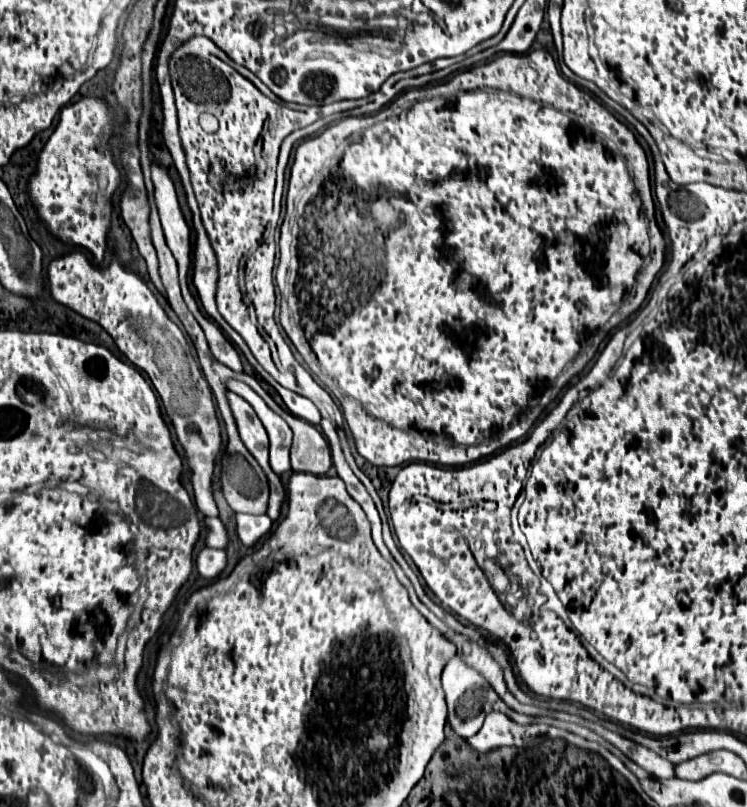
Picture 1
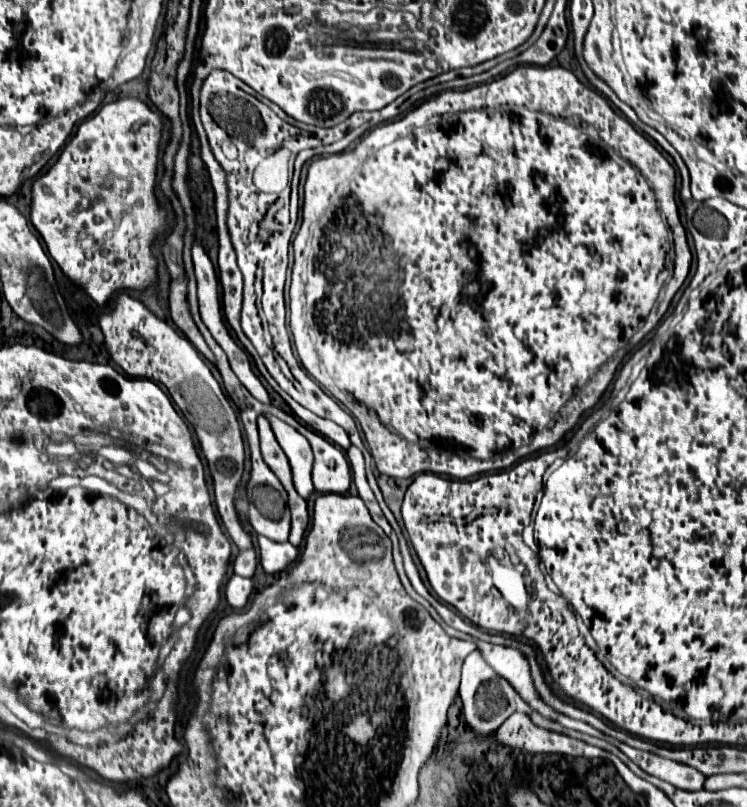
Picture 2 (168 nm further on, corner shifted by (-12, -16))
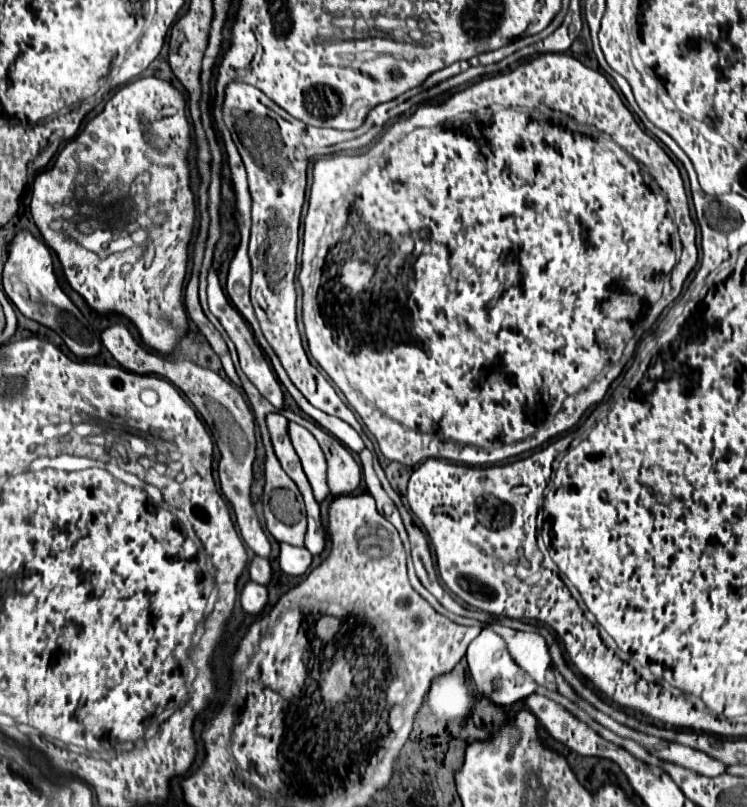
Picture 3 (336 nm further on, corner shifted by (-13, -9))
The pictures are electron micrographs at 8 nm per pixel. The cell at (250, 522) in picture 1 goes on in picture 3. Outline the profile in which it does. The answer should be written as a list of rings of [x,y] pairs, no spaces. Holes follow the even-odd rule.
[[[280,543],[278,565],[288,575],[304,575],[312,563],[312,555],[306,547],[292,547],[288,543]]]

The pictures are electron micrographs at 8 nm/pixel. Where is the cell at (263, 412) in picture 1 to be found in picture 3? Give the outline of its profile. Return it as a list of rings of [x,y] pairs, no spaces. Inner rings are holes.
[[[288,423],[288,435],[294,451],[302,461],[304,473],[312,485],[314,499],[322,501],[326,495],[330,495],[330,489],[326,485],[326,459],[318,441],[308,429],[300,427],[298,423]]]

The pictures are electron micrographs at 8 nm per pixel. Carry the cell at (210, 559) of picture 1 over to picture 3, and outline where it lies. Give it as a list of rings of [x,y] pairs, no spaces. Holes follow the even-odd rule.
[[[246,581],[240,591],[240,603],[242,609],[248,613],[258,615],[268,601],[268,591],[264,585],[256,585],[256,581]]]

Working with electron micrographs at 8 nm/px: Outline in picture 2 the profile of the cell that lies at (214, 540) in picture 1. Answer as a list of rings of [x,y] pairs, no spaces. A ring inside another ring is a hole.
[[[241,550],[237,554],[237,558],[233,560],[233,568],[235,568],[235,574],[245,576],[245,578],[253,578],[255,568],[257,568],[257,554],[255,554],[255,550]]]

